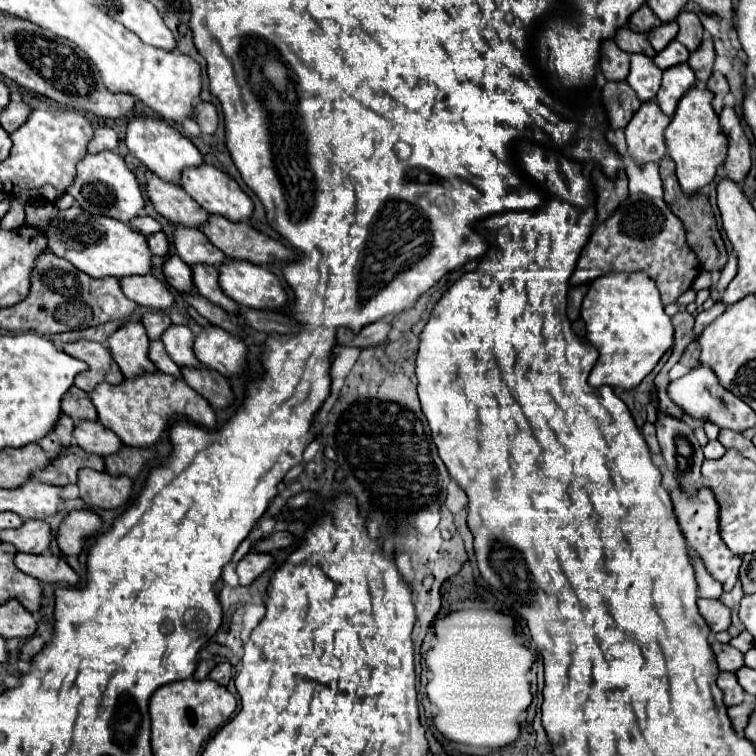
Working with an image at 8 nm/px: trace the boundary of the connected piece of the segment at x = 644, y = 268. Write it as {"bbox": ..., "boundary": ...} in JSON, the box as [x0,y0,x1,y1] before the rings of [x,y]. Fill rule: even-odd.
{"bbox":[571,194,699,304],"boundary":[[[631,194],[625,202],[635,206],[617,208],[605,222],[601,222],[587,246],[583,248],[577,268],[571,276],[571,286],[591,282],[607,272],[645,272],[659,288],[661,302],[673,304],[687,292],[699,274],[699,260],[685,242],[683,224],[667,208],[663,198],[649,198],[645,194]],[[641,208],[641,210],[637,210]],[[645,208],[657,208],[659,214],[649,214]]]}

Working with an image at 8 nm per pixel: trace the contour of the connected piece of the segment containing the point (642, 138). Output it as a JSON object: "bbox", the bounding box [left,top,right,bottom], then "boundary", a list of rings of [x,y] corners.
{"bbox":[625,102,669,166],"boundary":[[[643,102],[625,128],[629,154],[637,166],[649,162],[661,162],[667,154],[663,132],[669,124],[669,116],[661,112],[655,102]]]}

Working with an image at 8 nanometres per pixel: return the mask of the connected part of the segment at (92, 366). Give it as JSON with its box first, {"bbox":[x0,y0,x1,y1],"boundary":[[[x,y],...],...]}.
{"bbox":[63,340,123,392],"boundary":[[[77,340],[63,346],[63,352],[87,362],[87,372],[79,372],[75,376],[75,386],[91,392],[99,382],[119,384],[123,380],[123,374],[119,366],[115,364],[109,348],[101,342],[89,342],[89,340]]]}

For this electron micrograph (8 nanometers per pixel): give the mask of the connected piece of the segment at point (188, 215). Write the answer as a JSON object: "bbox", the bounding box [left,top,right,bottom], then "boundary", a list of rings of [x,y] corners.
{"bbox":[147,176,207,226],"boundary":[[[159,176],[147,178],[147,196],[153,202],[155,210],[165,216],[171,224],[185,224],[185,226],[199,226],[207,220],[207,212],[191,200],[183,192],[179,184],[171,184],[165,180],[159,180]]]}

